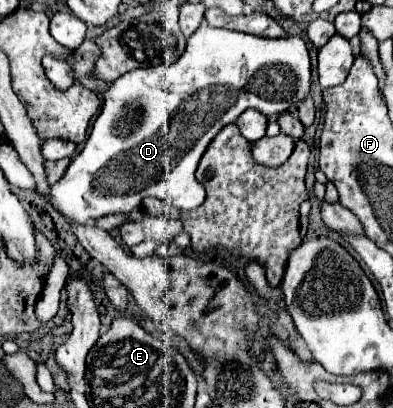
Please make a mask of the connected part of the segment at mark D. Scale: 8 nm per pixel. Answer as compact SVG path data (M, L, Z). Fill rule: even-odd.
M202 24L188 38L186 52L174 64L132 70L110 84L84 150L72 160L64 178L52 186L48 200L60 214L80 224L94 222L106 214L128 214L146 196L166 200L178 210L194 210L192 206L198 208L206 198L204 186L196 180L194 172L208 142L246 108L256 108L266 116L278 116L290 104L304 100L308 92L310 58L302 38L286 36L268 40Z

